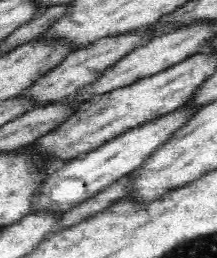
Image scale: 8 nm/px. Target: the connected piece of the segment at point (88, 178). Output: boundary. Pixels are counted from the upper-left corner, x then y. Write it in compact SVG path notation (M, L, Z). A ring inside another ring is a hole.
M185 105L181 109L139 124L124 134L111 138L104 145L87 152L82 157L54 169L50 172L49 178L40 186L38 196L32 200L30 212L38 209L52 209L64 213L88 200L109 184L123 179L132 170L140 168L156 148L160 148L172 134L176 134L176 130L184 126L198 111L198 108L189 108Z

